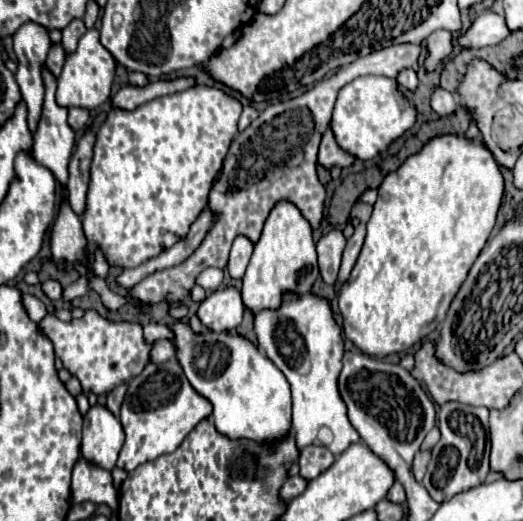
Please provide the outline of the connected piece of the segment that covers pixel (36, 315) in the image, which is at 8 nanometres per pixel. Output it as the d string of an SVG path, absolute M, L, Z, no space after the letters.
M24 295L24 307L26 307L26 311L28 311L30 319L32 319L32 321L36 321L36 323L40 323L40 321L48 315L48 311L46 311L44 303L42 303L40 299L32 297L32 295Z

